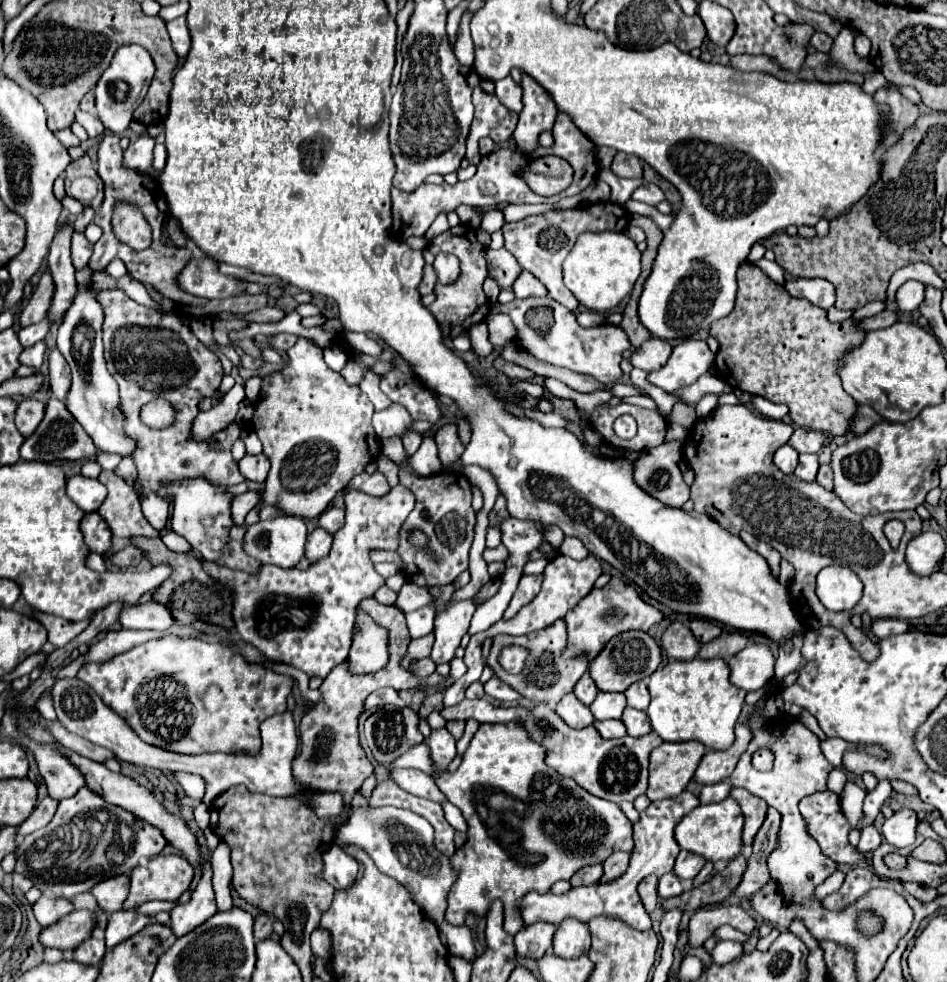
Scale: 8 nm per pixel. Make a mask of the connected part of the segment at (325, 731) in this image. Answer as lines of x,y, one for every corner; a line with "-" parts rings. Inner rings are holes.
374,598
362,600
360,608
366,610
380,626
384,626
390,632
390,662
386,670
374,672
370,676
352,676
348,672
346,662
336,666
322,682
322,702
314,704
314,708
302,718
300,722
300,756
292,762
292,772
300,784
304,784
310,790
320,792
340,792
348,804
352,802
354,792
362,786
362,782
374,772
372,764
368,762
360,742
358,742
358,716
362,714
362,704
368,694
372,694
378,688
392,686
394,690
416,690
416,688
428,688
428,686
442,686
446,676
440,676
438,672
430,674
428,678
418,678
410,674
406,668
400,666
402,654
406,654
406,648
410,644
410,634
406,628
404,614
396,606
382,606

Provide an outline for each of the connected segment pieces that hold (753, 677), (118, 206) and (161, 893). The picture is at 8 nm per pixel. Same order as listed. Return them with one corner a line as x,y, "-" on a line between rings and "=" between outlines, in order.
750,644
728,660
730,680
742,690
760,690
774,678
774,656
766,644
=
116,202
112,212
112,230
122,244
128,244
134,250
146,250
152,242
150,224
144,220
144,214
136,204
=
170,854
170,856
150,858
146,866
132,868
130,894
128,894
128,900
124,902
124,910
136,910
140,904
150,900
178,900
190,888
192,878
194,878
194,868
182,856

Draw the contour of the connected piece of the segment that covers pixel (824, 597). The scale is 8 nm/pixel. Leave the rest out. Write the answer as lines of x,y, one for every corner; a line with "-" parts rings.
844,566
822,568
816,578
816,594
820,602
834,612
852,608
863,594
860,578

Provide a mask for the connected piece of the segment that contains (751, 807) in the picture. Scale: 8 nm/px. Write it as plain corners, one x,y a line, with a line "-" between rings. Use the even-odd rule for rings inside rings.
732,788
730,796
740,804
742,814
744,814
744,832
742,832
742,842
744,846
750,846
756,832
760,830
764,818
766,818
766,810
768,804
764,804
764,800
760,800
758,796
752,796
748,790
742,788

